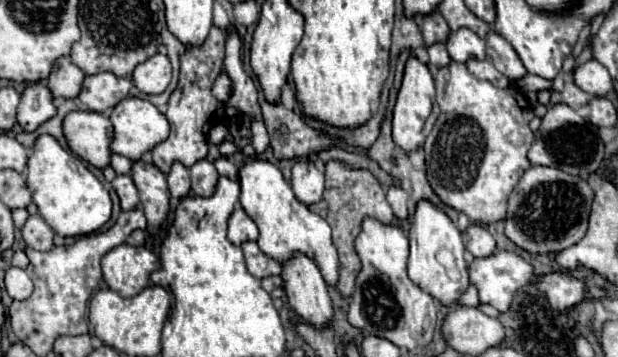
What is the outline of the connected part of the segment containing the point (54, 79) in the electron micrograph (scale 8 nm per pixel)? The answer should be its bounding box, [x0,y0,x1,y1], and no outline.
[48,57,82,99]

